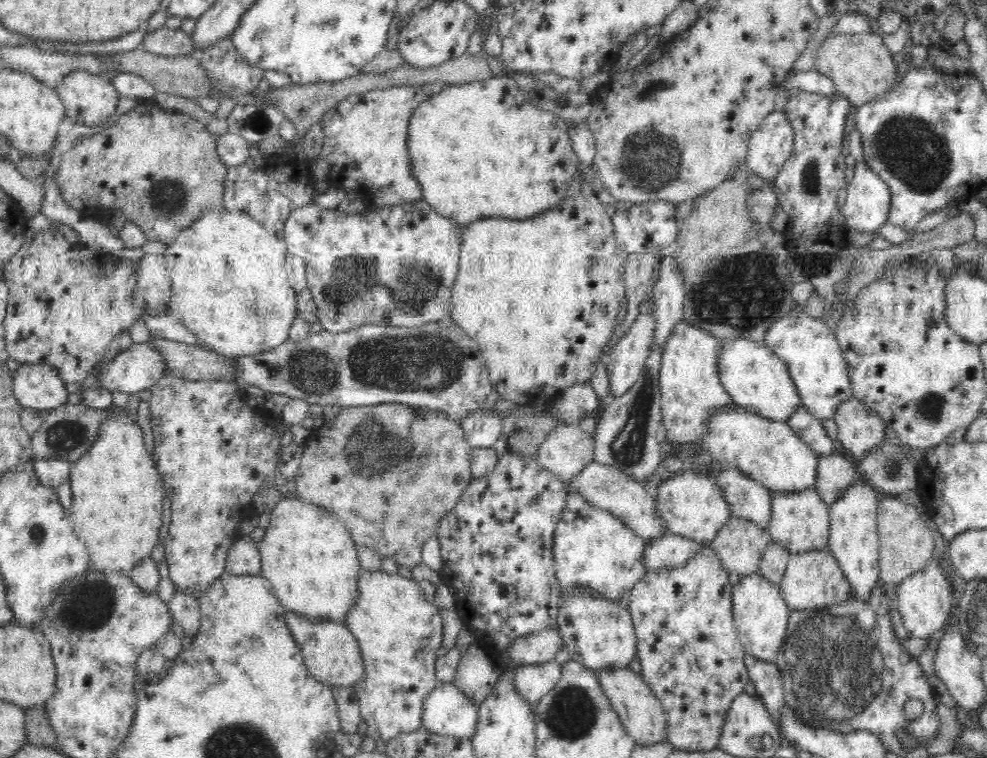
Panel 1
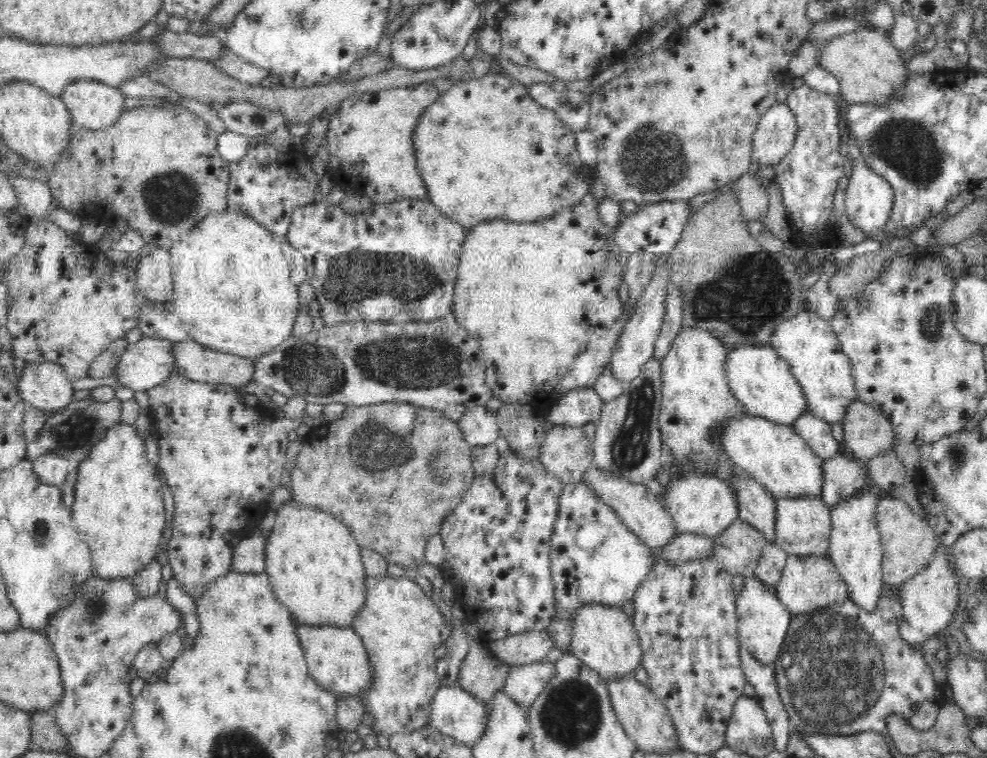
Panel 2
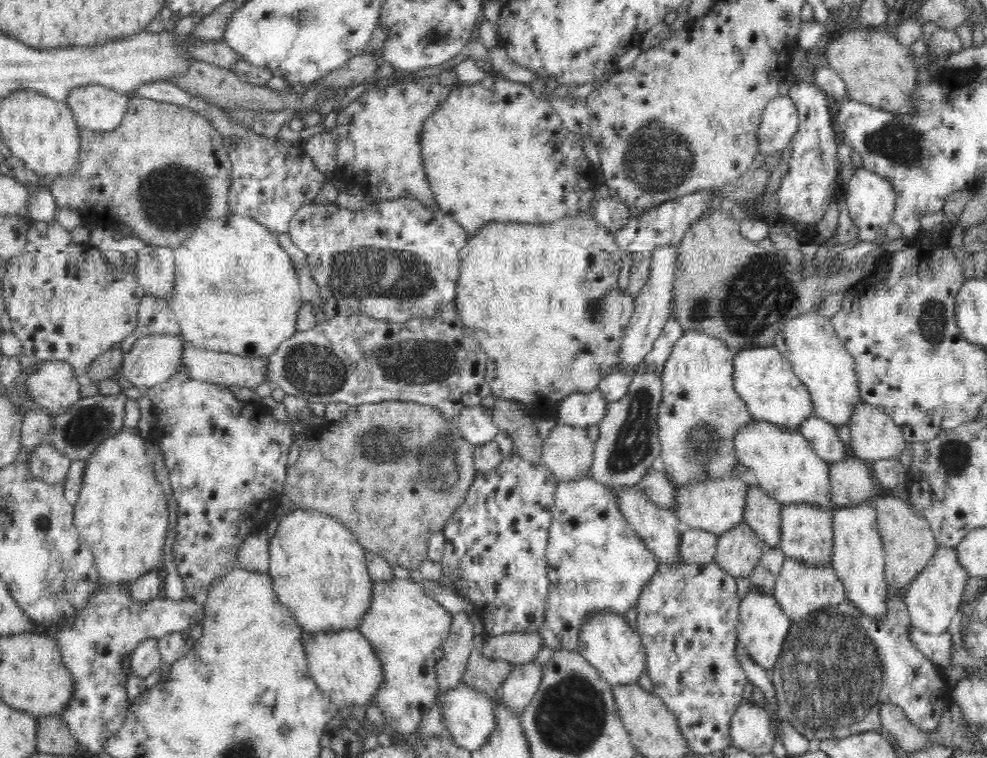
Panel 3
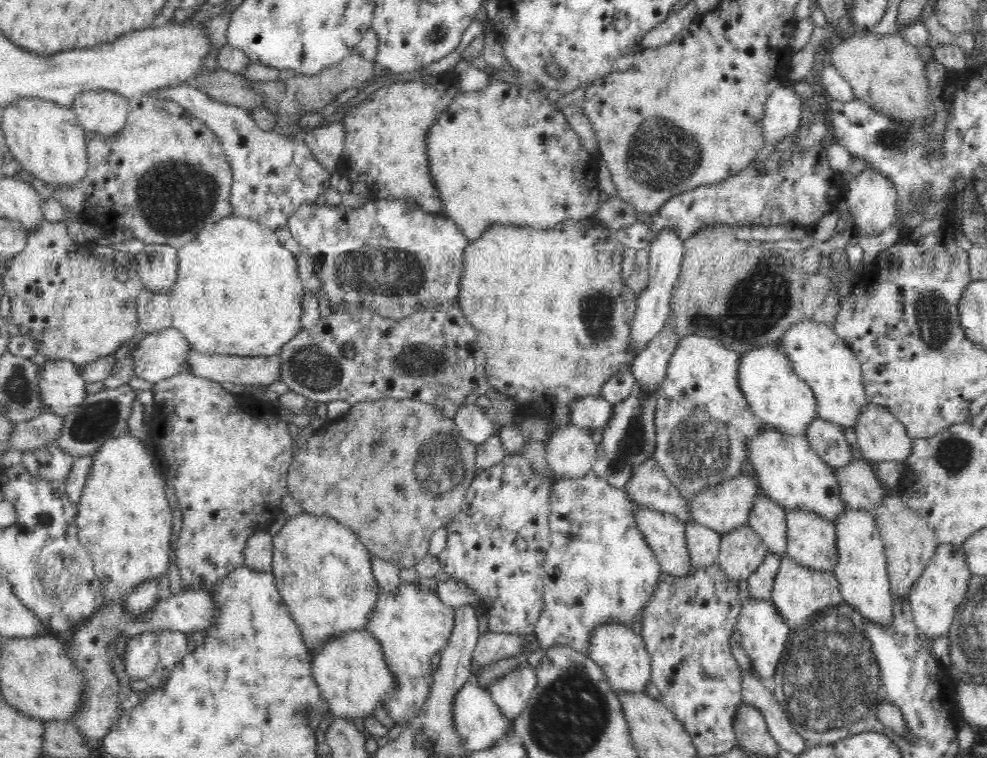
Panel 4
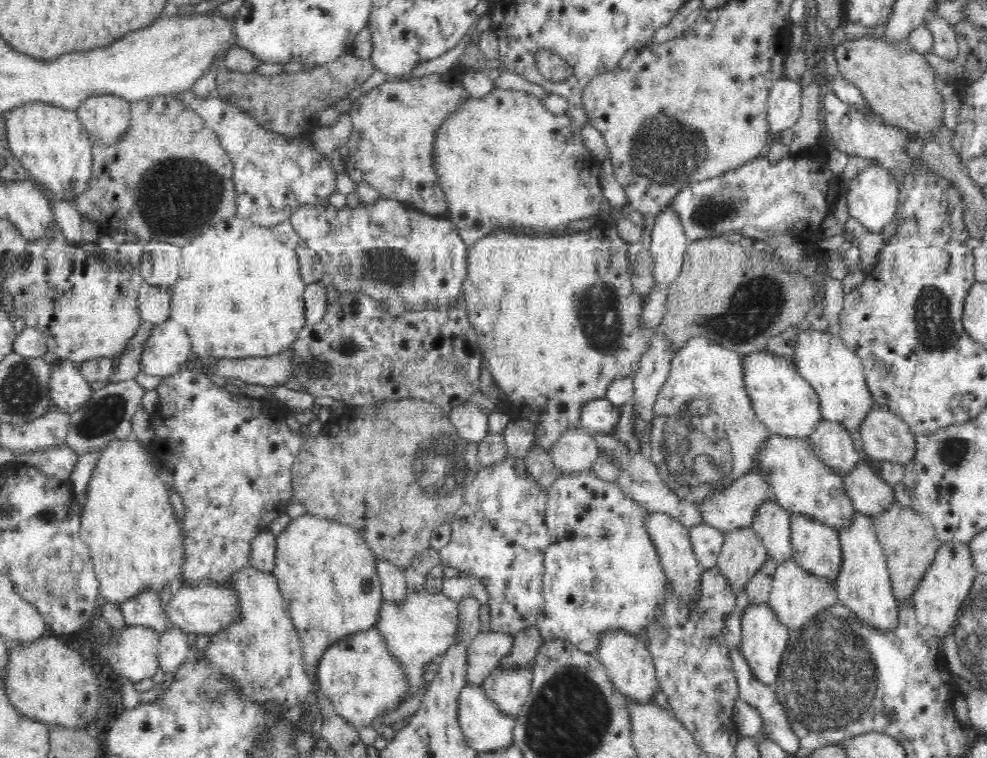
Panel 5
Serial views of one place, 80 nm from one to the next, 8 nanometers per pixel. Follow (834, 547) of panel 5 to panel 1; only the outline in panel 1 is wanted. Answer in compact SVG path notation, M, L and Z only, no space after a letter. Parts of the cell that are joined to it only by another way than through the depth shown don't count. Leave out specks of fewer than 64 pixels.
M812 487L782 494L774 492L770 522L766 529L771 534L773 542L784 546L791 553L824 549L829 544L829 506L822 501L817 490Z

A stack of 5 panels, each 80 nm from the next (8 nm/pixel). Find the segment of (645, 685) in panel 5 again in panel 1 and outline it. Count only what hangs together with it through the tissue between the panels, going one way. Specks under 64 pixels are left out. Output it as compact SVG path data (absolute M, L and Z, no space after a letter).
M574 587L567 597L561 599L556 628L563 638L564 649L567 650L571 658L576 662L585 664L593 671L628 667L629 662L633 658L637 658L635 654L638 640L635 635L635 628L633 627L633 620L629 610L621 606L619 601L598 597L598 595L590 593L590 589Z

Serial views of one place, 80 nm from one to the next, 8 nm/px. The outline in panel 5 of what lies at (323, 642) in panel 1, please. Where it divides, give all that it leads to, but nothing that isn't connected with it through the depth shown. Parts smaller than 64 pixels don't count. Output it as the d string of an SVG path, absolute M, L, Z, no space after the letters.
M374 626L347 634L319 658L315 672L320 693L327 697L334 711L355 730L376 725L385 713L396 710L408 700L408 677L397 658L387 649L382 634Z

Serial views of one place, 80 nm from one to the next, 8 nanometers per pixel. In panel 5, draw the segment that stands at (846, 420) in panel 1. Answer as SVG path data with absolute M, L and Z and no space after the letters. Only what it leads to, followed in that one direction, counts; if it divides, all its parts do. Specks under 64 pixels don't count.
M874 406L858 428L866 459L906 463L916 452L915 435L899 415Z

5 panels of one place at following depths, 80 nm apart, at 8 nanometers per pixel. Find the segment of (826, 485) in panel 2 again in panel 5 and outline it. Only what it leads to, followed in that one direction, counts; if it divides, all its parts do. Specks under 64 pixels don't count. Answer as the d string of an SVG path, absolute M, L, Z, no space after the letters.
M866 461L859 462L842 480L858 513L872 517L896 502L893 485L876 475Z

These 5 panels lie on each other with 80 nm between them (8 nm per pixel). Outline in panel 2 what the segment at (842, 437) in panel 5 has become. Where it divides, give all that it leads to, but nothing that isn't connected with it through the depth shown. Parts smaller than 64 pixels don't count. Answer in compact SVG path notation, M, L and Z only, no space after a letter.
M802 413L793 422L794 430L806 441L806 444L823 459L840 455L840 446L831 433L829 422L812 413Z

